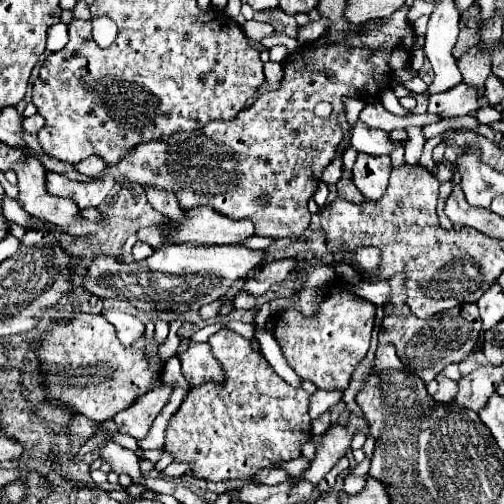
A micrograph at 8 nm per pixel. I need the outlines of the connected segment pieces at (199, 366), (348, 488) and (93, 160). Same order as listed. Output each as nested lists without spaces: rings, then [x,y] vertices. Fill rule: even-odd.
[[[192,344],[188,350],[180,356],[182,362],[182,374],[188,380],[190,388],[202,386],[206,382],[214,382],[218,386],[226,384],[226,376],[218,360],[214,360],[208,344]]]
[[[350,474],[350,476],[346,476],[342,490],[344,490],[346,494],[354,496],[354,494],[358,494],[358,492],[364,488],[364,482],[366,482],[364,476],[354,476],[354,474]]]
[[[88,156],[86,160],[78,162],[74,168],[76,168],[80,174],[86,174],[86,176],[90,176],[90,178],[94,178],[94,176],[98,176],[98,174],[104,172],[104,164],[102,164],[102,160],[98,160],[98,156]]]

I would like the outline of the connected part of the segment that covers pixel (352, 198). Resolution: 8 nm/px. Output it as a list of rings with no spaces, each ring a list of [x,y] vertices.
[[[344,170],[344,172],[342,172],[342,178],[338,180],[336,188],[338,188],[338,196],[344,198],[344,200],[348,200],[348,202],[352,202],[352,204],[364,202],[364,196],[358,192],[358,188],[356,188],[354,182],[352,182],[352,172],[350,172],[350,170]]]

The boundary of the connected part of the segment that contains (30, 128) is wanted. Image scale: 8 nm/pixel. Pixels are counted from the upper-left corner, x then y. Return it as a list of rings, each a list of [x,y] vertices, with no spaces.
[[[34,114],[34,116],[30,116],[30,118],[24,118],[24,130],[26,132],[30,132],[30,134],[38,134],[40,132],[40,128],[44,126],[44,118],[40,116],[40,114]]]

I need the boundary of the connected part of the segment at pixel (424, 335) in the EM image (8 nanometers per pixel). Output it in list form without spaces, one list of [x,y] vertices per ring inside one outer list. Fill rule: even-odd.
[[[394,276],[388,280],[388,284],[390,284],[390,294],[384,304],[384,320],[378,332],[378,342],[394,344],[396,354],[404,362],[404,366],[410,368],[424,382],[434,380],[434,376],[442,372],[448,364],[462,362],[466,358],[466,352],[474,348],[474,340],[478,340],[478,332],[482,330],[482,324],[478,324],[476,304],[458,304],[450,312],[442,310],[436,316],[420,320],[406,306],[404,276]]]

